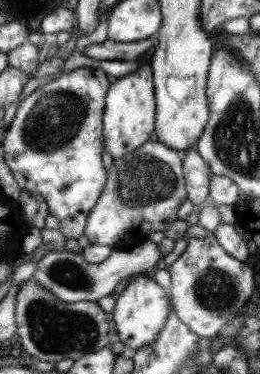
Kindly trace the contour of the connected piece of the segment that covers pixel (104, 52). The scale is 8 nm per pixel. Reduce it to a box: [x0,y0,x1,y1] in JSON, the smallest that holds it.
[82,40,154,60]

